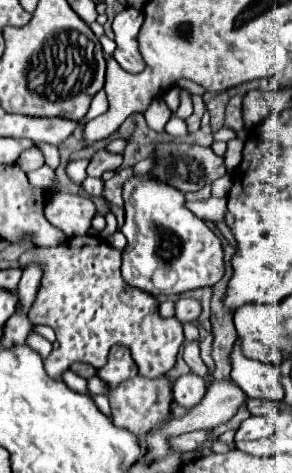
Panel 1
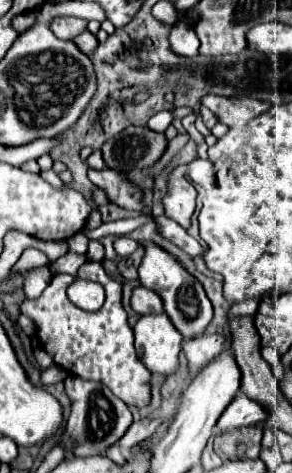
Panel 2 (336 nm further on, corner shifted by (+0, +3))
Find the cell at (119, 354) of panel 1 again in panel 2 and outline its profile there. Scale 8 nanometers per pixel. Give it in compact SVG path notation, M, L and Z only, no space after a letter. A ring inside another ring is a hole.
M69 375L65 379L65 391L71 397L71 417L67 421L67 433L75 437L75 453L73 457L93 457L93 455L105 455L105 451L119 443L119 439L125 435L129 425L133 423L133 415L129 407L117 399L111 389L107 389L101 383L85 381L81 377Z

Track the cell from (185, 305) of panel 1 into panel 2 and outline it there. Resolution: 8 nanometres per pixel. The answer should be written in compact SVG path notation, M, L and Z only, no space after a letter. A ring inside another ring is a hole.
M137 287L131 293L131 309L139 315L163 313L163 301L155 293L151 293L151 289Z

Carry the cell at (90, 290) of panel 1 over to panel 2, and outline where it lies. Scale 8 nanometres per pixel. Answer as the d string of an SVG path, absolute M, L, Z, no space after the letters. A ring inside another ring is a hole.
M87 261L79 269L77 275L53 277L39 299L23 301L21 313L35 321L41 347L67 373L77 375L85 381L99 381L103 385L109 385L109 389L115 393L115 397L119 397L127 405L135 405L135 407L149 405L151 373L147 371L147 367L141 361L137 361L137 353L133 347L133 329L127 325L127 313L121 305L121 283L109 279L105 269L101 267L101 263ZM75 279L97 281L103 285L105 305L99 311L95 311L95 313L83 311L67 299L65 291Z

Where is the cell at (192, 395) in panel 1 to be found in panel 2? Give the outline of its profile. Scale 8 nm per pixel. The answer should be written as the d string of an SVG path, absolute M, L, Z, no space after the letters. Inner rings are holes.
M141 315L139 321L133 325L135 333L135 349L143 365L151 373L161 373L161 375L171 375L177 371L177 355L181 351L181 333L175 331L171 321L165 315Z

